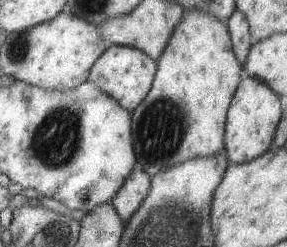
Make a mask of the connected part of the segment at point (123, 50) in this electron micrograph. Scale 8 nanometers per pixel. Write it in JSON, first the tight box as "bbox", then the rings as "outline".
{"bbox":[87,45,156,112],"outline":[[[110,45],[92,63],[87,80],[93,82],[103,93],[114,98],[128,112],[146,96],[149,91],[156,61],[133,46]]]}

